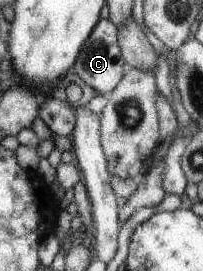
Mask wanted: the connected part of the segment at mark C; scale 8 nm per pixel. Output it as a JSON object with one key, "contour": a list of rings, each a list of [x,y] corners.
{"contour":[[[102,19],[97,21],[88,40],[81,46],[81,52],[78,53],[77,60],[74,61],[70,71],[78,76],[80,84],[89,86],[98,95],[106,95],[120,84],[125,68],[125,60],[121,57],[117,44],[117,27],[110,19]]]}

